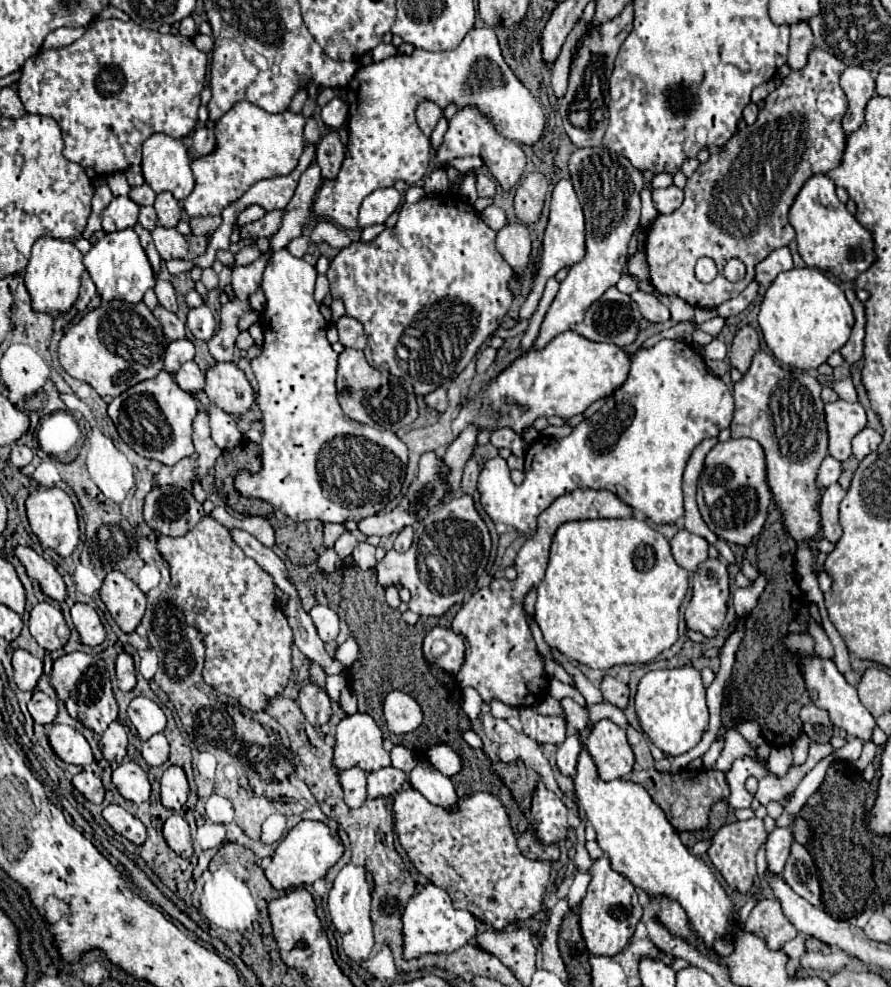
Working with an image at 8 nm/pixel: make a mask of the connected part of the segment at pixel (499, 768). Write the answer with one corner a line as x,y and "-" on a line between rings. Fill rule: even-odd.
498,761
498,763
494,763
494,771
504,781
504,785
510,789
518,807
526,813
530,809
532,791
536,789
540,775
534,769
526,767
522,761
514,761
514,763

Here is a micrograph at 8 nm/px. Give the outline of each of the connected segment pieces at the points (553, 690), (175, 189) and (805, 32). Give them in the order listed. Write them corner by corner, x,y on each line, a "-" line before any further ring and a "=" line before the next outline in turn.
556,678
549,679
548,693
550,693
550,696
559,701
563,699
563,695
566,695
566,697
572,697
576,703
580,703
580,705
586,705
584,697
582,697
582,695
576,691
576,687
574,687
574,685
564,684
=
154,133
144,141
142,147
142,173
144,181
152,187
154,193
164,193
170,191
178,201
186,199
194,191
194,175
190,169
190,157
182,141
164,135
164,133
=
798,21
790,25
790,53
788,67
802,69
808,63
808,55
814,49
814,37
808,21

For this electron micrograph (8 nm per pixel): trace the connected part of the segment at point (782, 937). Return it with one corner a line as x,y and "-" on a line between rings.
762,899
754,905
744,929
766,941
768,949
782,949
784,943
796,937
796,927
784,917
776,899

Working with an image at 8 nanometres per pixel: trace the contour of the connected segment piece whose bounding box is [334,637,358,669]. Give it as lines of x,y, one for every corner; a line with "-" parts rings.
350,637
346,643
342,643
342,645
336,649
336,655
334,655
334,657
350,669
352,663
356,661
356,657
358,657
358,645
356,645
356,641

